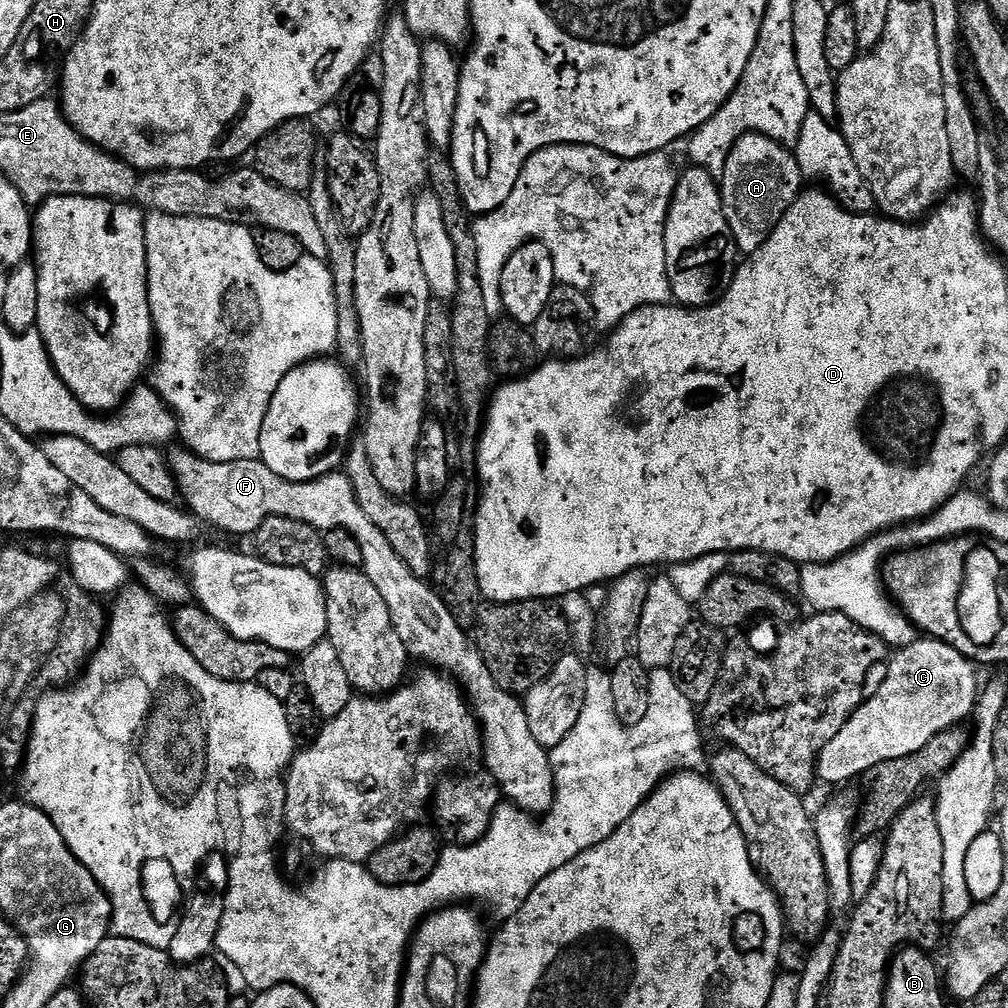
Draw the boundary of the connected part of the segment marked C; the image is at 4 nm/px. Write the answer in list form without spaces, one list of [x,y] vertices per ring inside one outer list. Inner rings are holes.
[[[918,638],[910,646],[899,649],[887,661],[888,673],[886,682],[878,686],[876,692],[871,693],[861,704],[859,710],[853,714],[834,734],[834,738],[820,752],[816,762],[816,775],[828,784],[844,786],[847,780],[863,777],[878,762],[890,762],[894,758],[906,758],[906,754],[914,754],[914,750],[922,750],[934,734],[947,728],[955,728],[965,723],[964,719],[973,715],[978,699],[978,684],[976,688],[977,665],[963,656],[954,646],[941,640]]]

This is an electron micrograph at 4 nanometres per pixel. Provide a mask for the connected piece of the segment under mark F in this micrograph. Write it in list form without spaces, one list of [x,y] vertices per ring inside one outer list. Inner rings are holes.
[[[179,446],[167,457],[168,465],[172,467],[172,473],[176,479],[176,486],[179,493],[184,496],[183,503],[187,511],[193,516],[197,516],[205,525],[213,524],[216,528],[221,528],[224,532],[229,532],[232,536],[251,537],[271,516],[278,518],[290,518],[294,522],[304,522],[306,526],[319,528],[321,533],[329,532],[335,528],[346,530],[362,546],[362,570],[378,586],[378,594],[382,594],[382,602],[390,610],[390,618],[394,622],[394,630],[398,638],[406,646],[409,657],[425,660],[425,665],[447,674],[453,681],[459,683],[463,695],[466,697],[471,709],[476,713],[476,719],[480,722],[480,731],[484,738],[484,754],[482,757],[483,767],[496,780],[503,799],[516,805],[523,812],[532,814],[543,814],[551,808],[556,800],[556,779],[552,773],[552,763],[548,757],[549,749],[543,748],[534,738],[534,733],[530,730],[530,722],[526,722],[526,710],[523,703],[513,693],[502,690],[498,682],[490,674],[486,662],[482,658],[480,649],[470,639],[469,633],[458,626],[454,620],[454,615],[444,604],[441,593],[435,588],[432,589],[428,582],[421,577],[413,574],[406,566],[398,554],[394,554],[394,546],[386,542],[386,534],[366,518],[362,506],[358,506],[358,498],[352,483],[348,481],[347,475],[343,471],[331,472],[329,476],[320,476],[317,480],[310,482],[290,482],[274,470],[270,470],[264,461],[257,458],[255,460],[239,460],[238,462],[210,462],[197,456],[195,452],[187,447]]]

